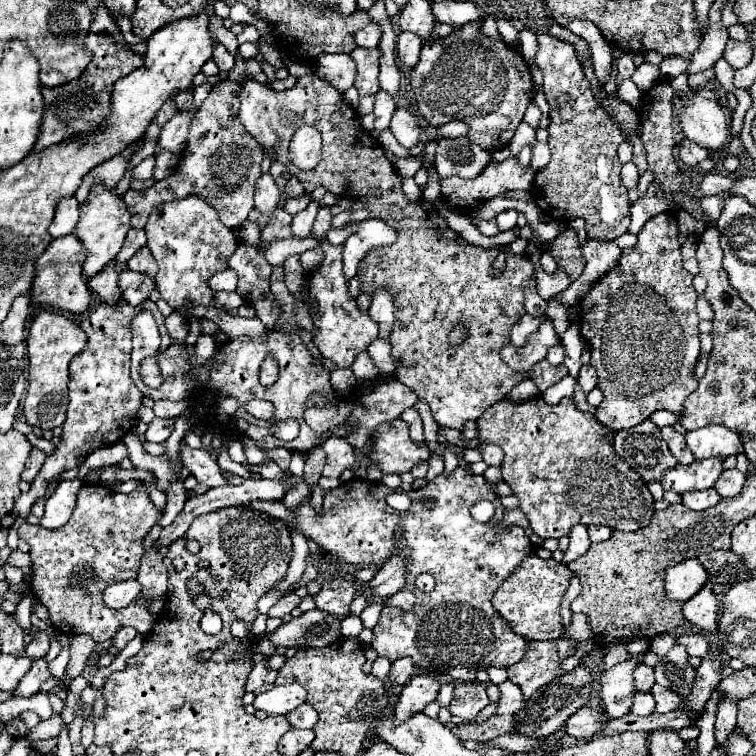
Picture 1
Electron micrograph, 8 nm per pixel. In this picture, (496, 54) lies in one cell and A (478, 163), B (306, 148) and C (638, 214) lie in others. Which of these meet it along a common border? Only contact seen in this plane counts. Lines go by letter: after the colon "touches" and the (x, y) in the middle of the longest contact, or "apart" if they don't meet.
A: touches (478, 145)
B: apart
C: apart

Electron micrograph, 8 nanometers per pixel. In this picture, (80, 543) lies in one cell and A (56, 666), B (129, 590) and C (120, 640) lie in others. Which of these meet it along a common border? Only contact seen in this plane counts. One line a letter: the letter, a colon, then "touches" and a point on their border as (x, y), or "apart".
A: touches (63, 634)
B: touches (108, 586)
C: touches (123, 627)

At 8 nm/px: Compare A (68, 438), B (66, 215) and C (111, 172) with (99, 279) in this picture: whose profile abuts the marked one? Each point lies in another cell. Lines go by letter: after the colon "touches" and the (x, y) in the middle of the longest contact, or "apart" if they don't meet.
A: touches (109, 303)
B: apart
C: apart

